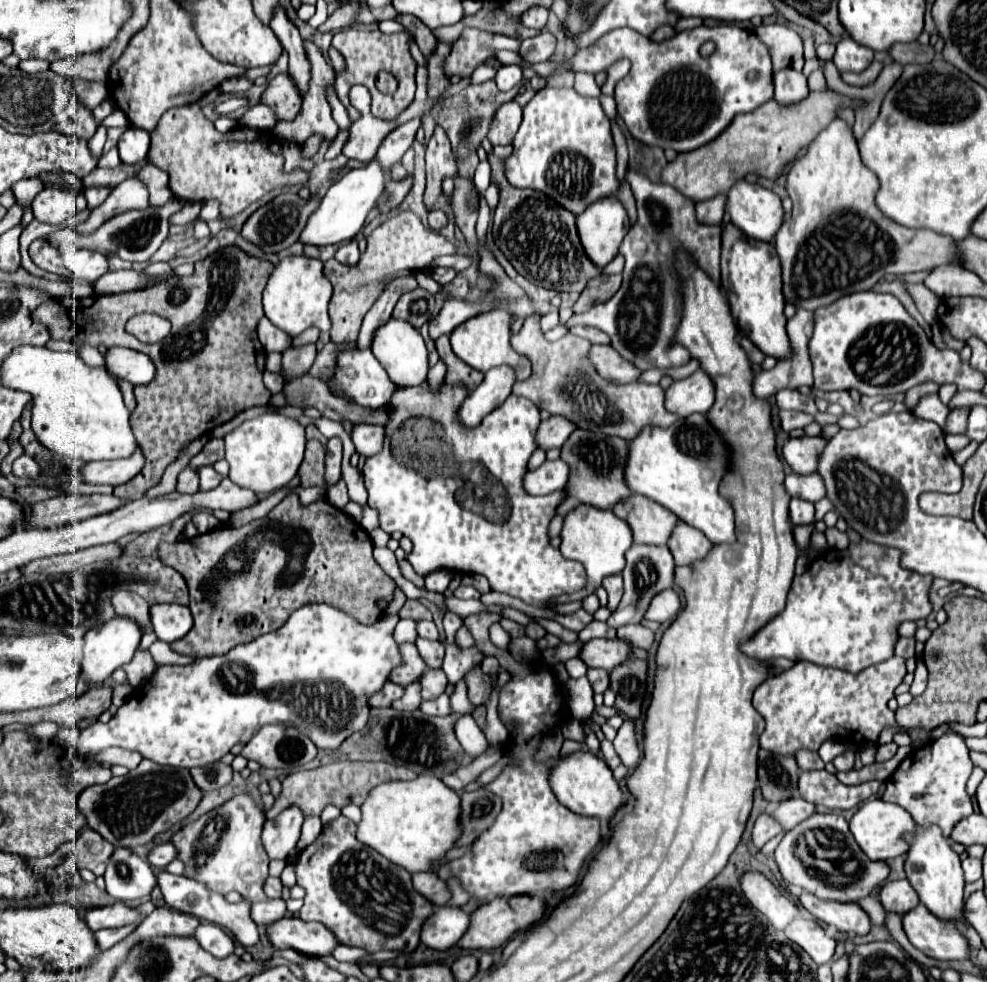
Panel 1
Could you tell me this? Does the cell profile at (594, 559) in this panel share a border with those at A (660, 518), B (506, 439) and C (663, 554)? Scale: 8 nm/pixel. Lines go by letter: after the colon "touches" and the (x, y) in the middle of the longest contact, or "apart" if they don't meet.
A: touches (625, 523)
B: touches (585, 573)
C: touches (625, 558)

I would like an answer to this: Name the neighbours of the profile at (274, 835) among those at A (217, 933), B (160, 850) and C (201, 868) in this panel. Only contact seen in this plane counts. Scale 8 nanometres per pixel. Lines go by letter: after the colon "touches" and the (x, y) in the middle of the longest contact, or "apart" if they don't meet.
A: apart
B: apart
C: touches (261, 841)

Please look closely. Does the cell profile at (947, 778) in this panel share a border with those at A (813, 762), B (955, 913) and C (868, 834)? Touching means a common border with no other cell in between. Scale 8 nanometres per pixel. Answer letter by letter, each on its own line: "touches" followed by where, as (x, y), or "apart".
A: apart
B: touches (937, 827)
C: touches (901, 807)

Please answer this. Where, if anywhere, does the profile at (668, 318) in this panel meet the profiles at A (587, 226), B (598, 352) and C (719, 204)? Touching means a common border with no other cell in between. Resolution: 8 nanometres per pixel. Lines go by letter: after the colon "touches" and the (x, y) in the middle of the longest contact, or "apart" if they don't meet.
A: touches (623, 239)
B: touches (625, 358)
C: touches (700, 221)

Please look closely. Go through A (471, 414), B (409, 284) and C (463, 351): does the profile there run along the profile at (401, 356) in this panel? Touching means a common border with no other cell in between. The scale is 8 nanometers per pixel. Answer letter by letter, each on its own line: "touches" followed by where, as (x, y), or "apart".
A: apart
B: touches (375, 331)
C: apart

